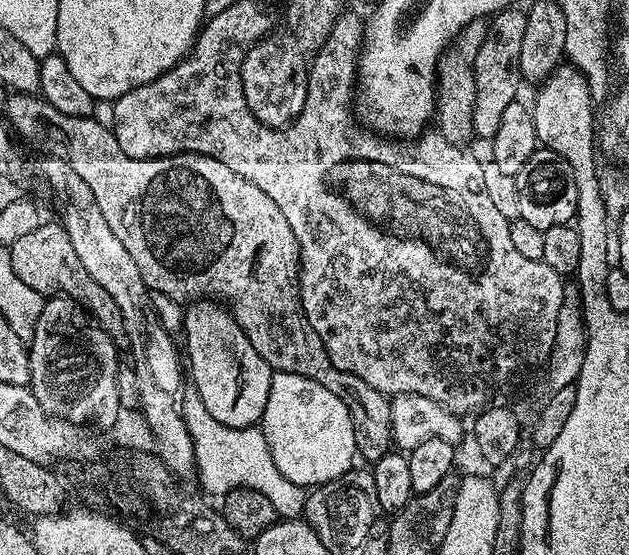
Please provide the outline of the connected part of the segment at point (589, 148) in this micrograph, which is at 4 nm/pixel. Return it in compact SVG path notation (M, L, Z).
M561 65L551 73L539 86L539 93L532 112L536 123L539 142L548 149L564 156L575 172L577 189L577 209L579 214L585 215L590 209L590 201L594 205L605 204L605 194L600 187L600 177L596 165L598 151L596 148L596 114L594 115L594 98L588 82L571 65Z

